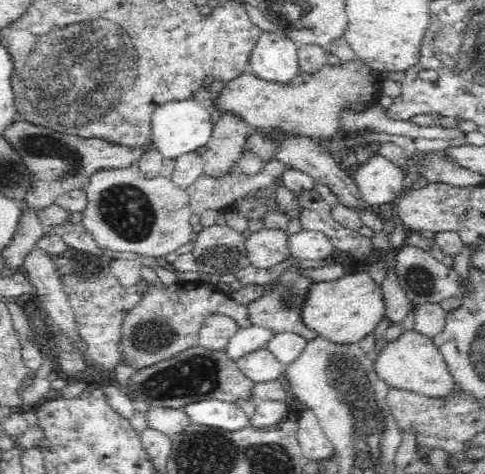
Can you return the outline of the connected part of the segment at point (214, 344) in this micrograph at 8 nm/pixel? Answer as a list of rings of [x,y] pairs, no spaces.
[[[209,315],[199,331],[199,346],[204,349],[224,351],[240,327],[234,319],[224,315]]]

